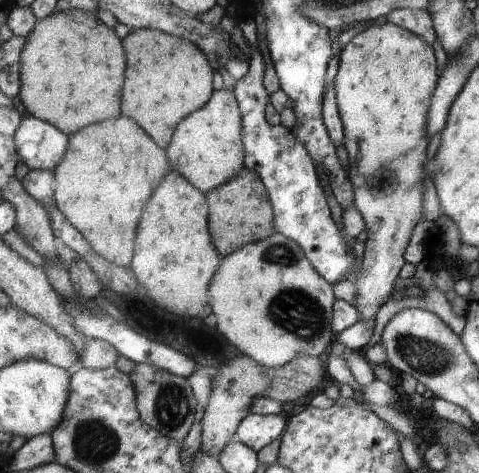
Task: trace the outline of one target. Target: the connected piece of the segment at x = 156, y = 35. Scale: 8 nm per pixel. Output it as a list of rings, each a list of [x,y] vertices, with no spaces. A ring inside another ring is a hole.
[[[133,29],[124,40],[130,66],[126,70],[126,94],[122,100],[122,114],[140,122],[140,126],[160,144],[170,146],[178,122],[182,123],[190,114],[201,110],[215,94],[212,80],[216,70],[210,65],[206,54],[194,43],[157,29]]]

